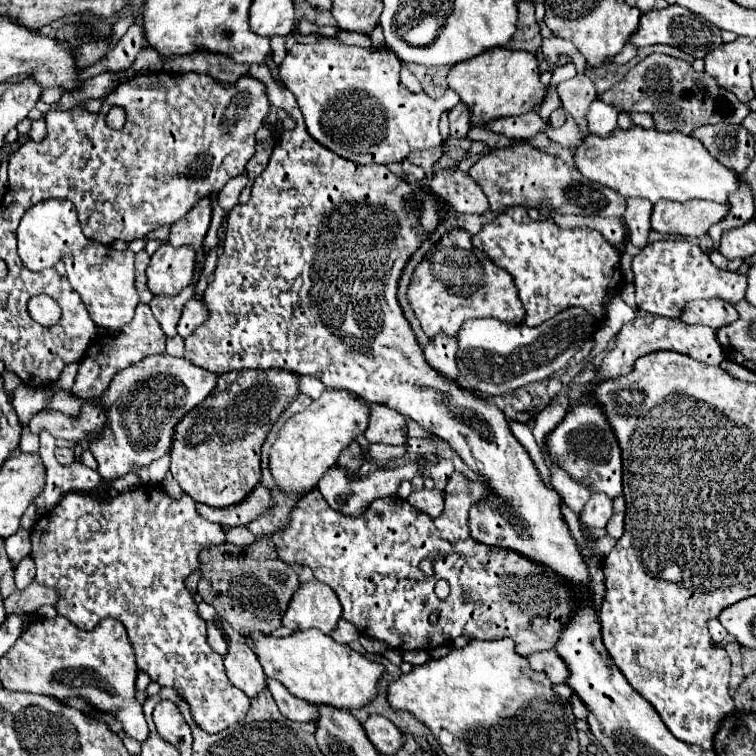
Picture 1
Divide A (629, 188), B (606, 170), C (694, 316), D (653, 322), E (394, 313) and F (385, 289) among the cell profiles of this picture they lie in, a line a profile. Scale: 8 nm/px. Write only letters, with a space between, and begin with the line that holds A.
A B
C
D
E F

